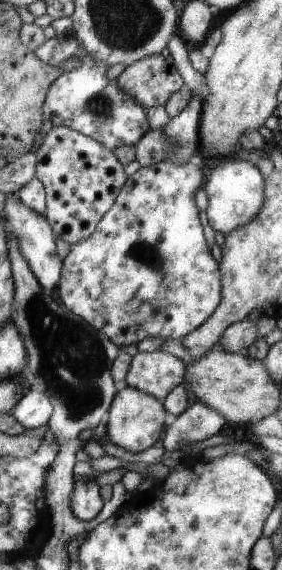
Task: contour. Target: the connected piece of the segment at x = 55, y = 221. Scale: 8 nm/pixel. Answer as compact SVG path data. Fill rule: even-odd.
M52 126L34 153L34 178L43 185L44 219L54 237L67 246L87 239L125 182L123 165L115 159L113 150L65 126Z

